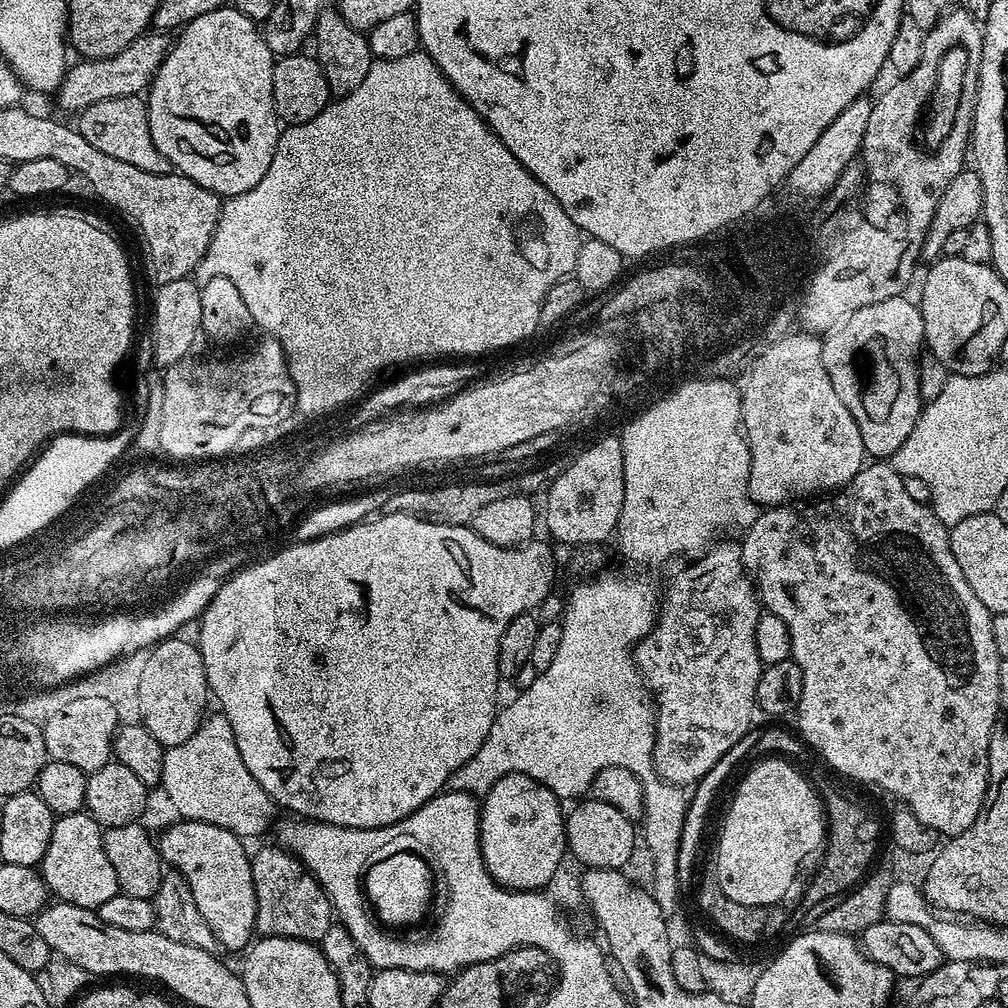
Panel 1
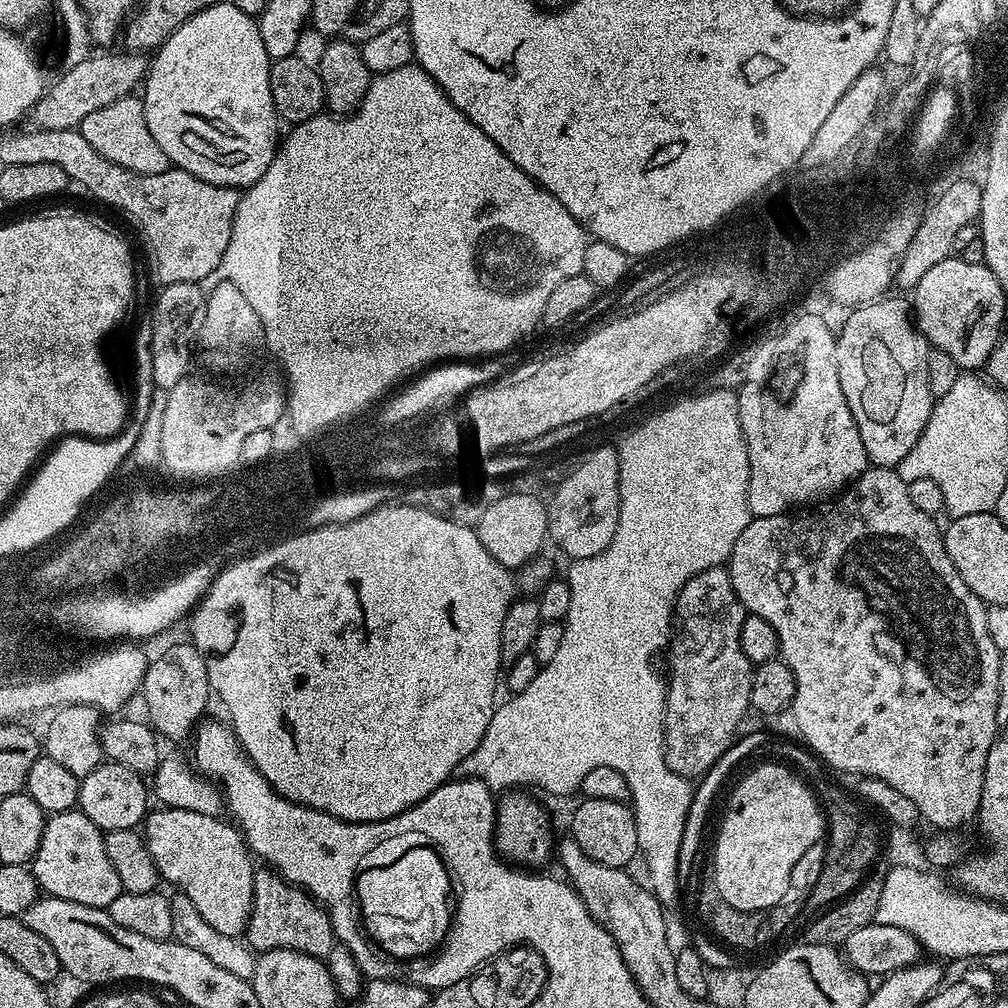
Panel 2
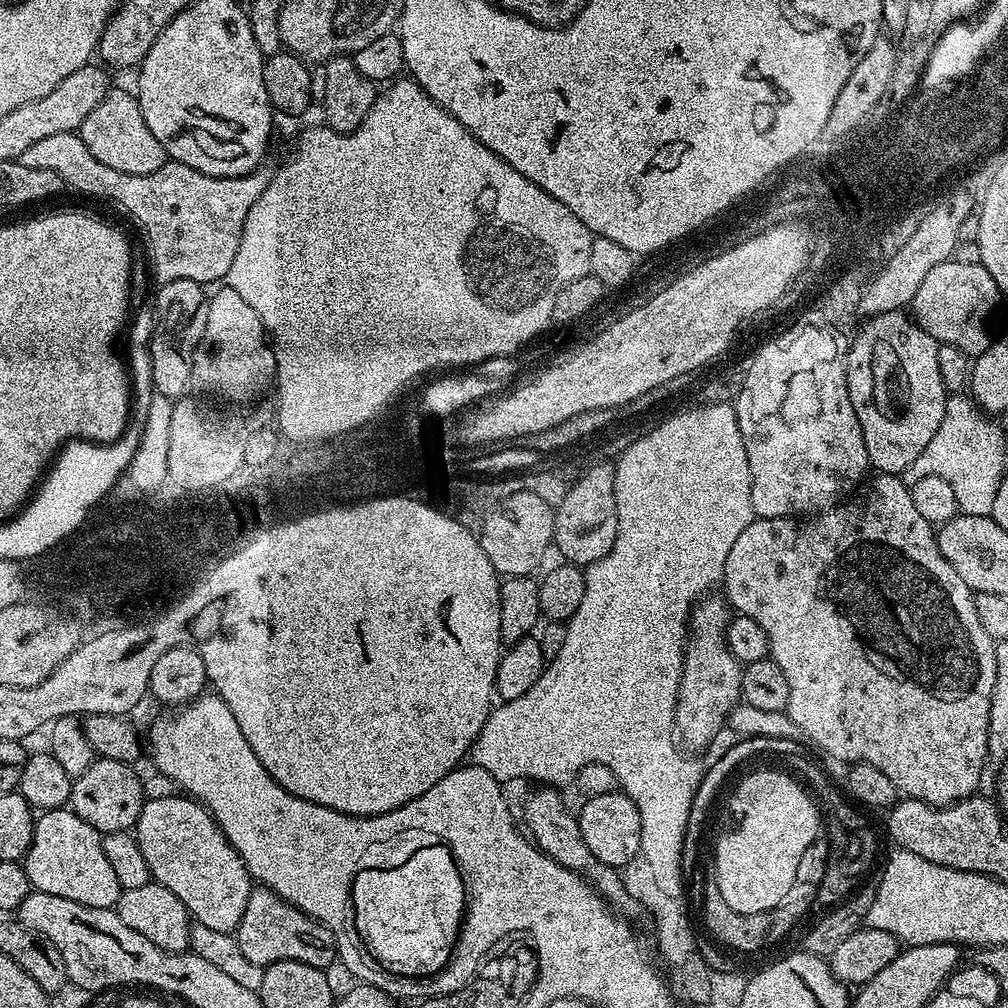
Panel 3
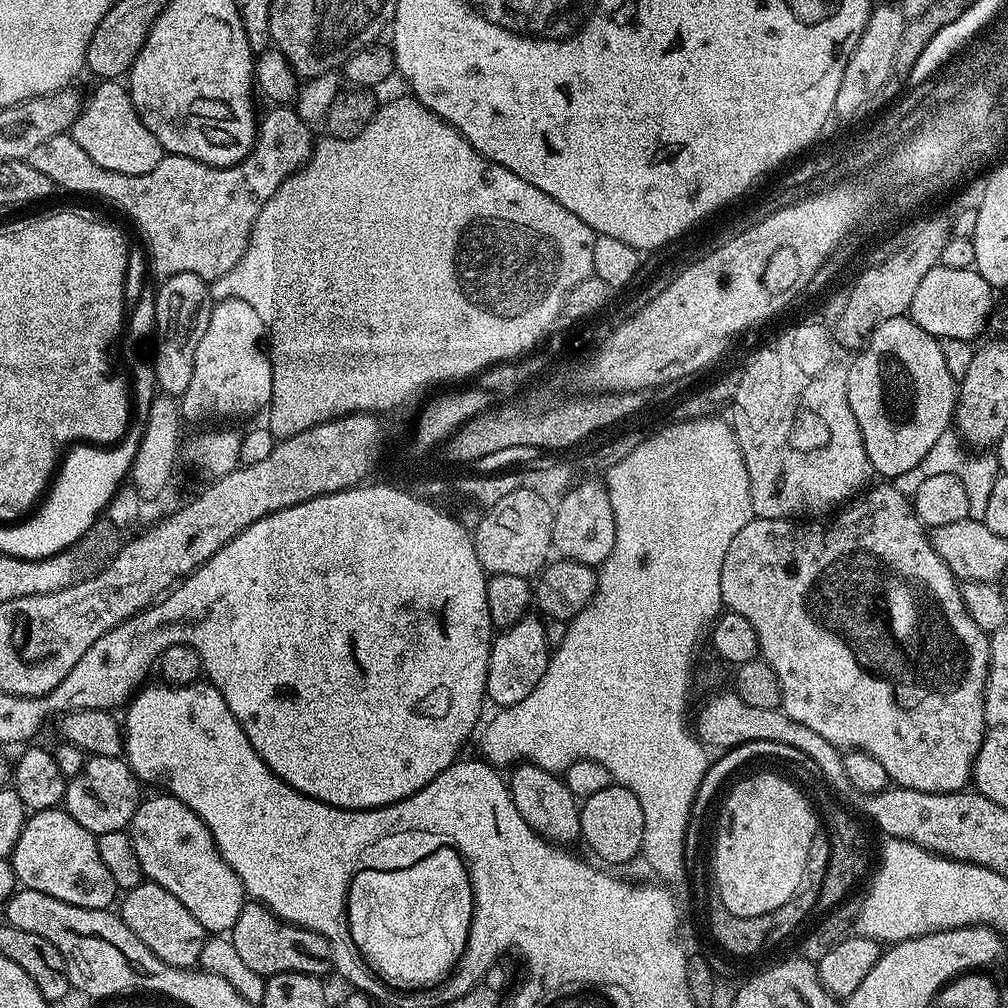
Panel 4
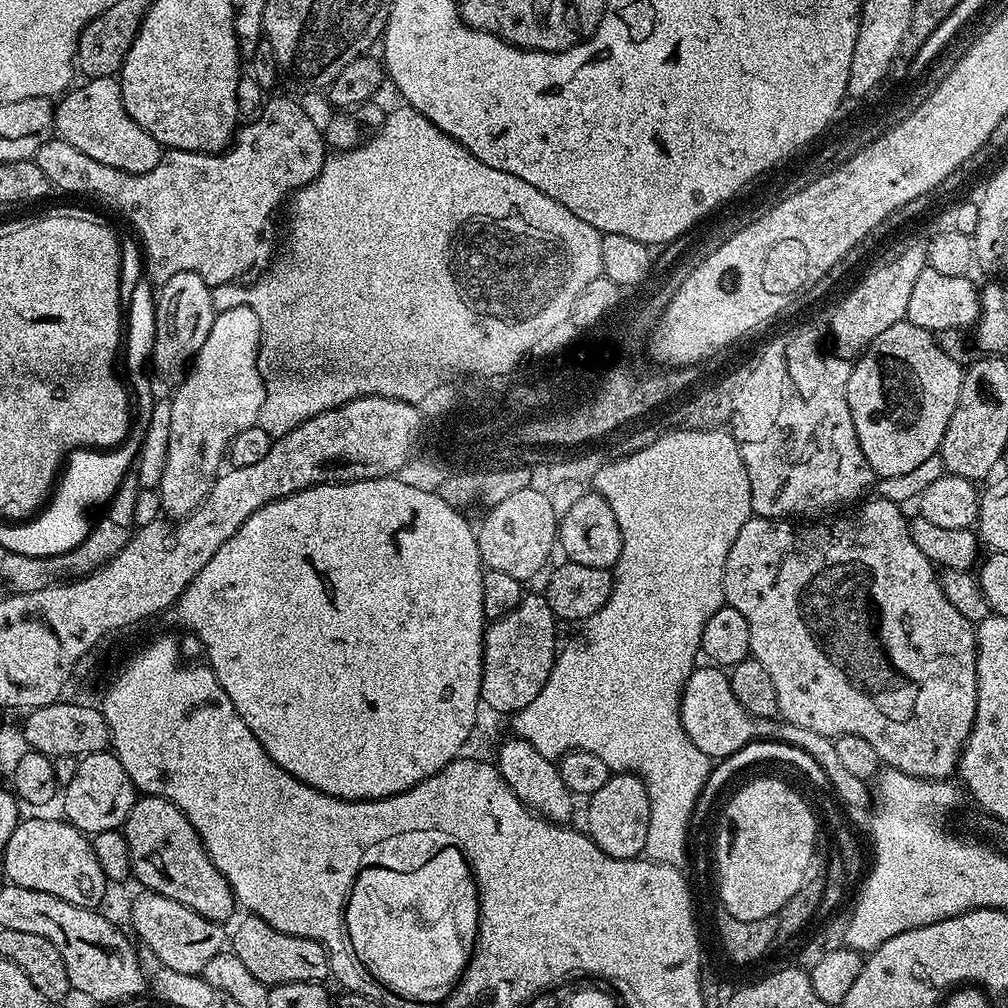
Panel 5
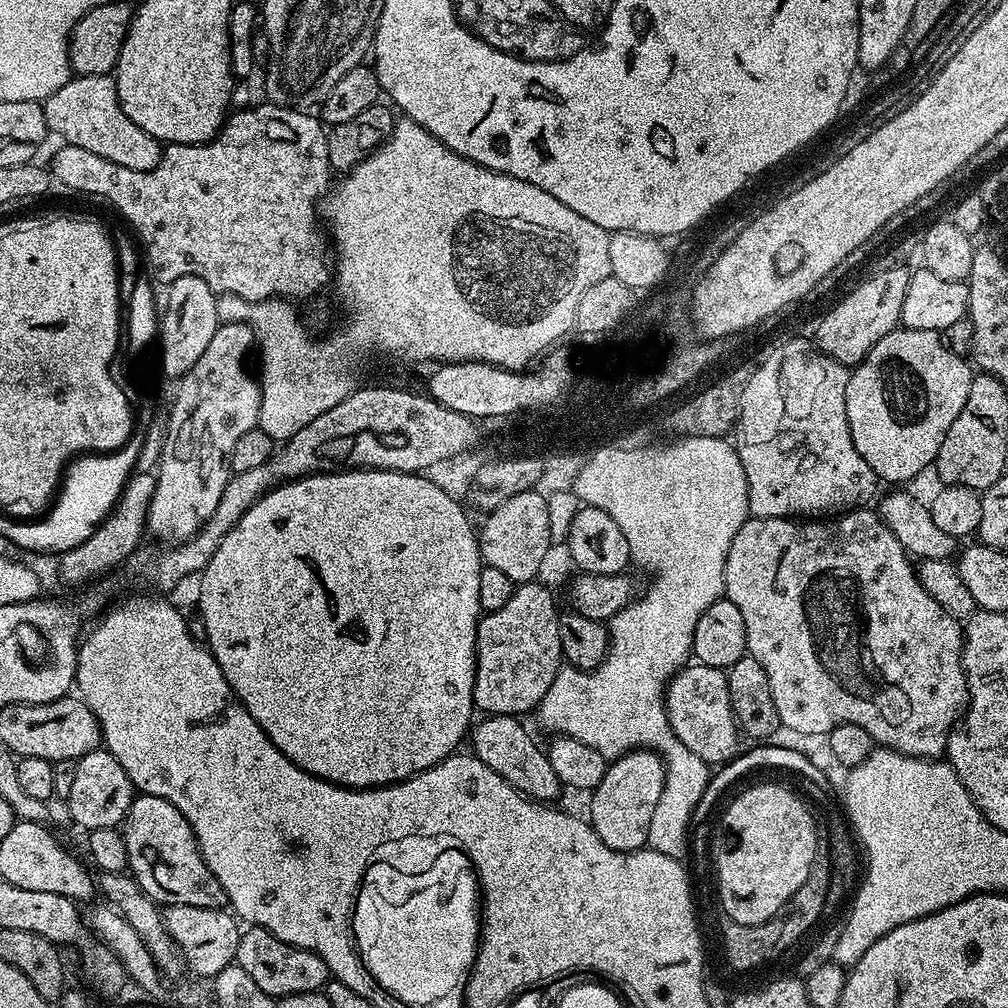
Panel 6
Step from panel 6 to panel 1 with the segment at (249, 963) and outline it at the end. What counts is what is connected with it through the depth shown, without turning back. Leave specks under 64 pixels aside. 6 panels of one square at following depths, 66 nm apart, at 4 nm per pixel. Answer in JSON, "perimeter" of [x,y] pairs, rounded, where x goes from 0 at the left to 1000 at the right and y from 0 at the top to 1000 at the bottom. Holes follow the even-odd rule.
{"perimeter":[[[258,841],[249,846],[252,887],[254,888],[254,925],[258,929],[279,929],[317,935],[331,917],[331,902],[321,881],[310,870],[303,857],[284,841]]]}

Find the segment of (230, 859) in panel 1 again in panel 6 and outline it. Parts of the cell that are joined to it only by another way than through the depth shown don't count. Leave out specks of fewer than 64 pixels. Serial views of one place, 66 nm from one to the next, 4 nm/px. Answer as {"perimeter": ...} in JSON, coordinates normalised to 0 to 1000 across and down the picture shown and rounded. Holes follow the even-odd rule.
{"perimeter":[[[136,789],[121,818],[129,868],[156,898],[180,897],[222,901],[226,889],[204,859],[190,821],[169,796],[159,790]]]}

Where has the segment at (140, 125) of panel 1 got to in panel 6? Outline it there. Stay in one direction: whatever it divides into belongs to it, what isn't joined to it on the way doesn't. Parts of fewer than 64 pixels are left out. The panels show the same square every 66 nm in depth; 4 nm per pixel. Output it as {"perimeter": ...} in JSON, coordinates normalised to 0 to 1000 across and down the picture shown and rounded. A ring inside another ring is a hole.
{"perimeter":[[[72,74],[43,100],[43,105],[45,128],[51,134],[53,131],[54,134],[61,135],[59,138],[63,142],[81,145],[81,149],[89,149],[109,161],[117,161],[117,165],[125,165],[125,169],[144,171],[157,165],[160,140],[125,117],[125,109],[119,103],[115,81],[110,74]]]}

